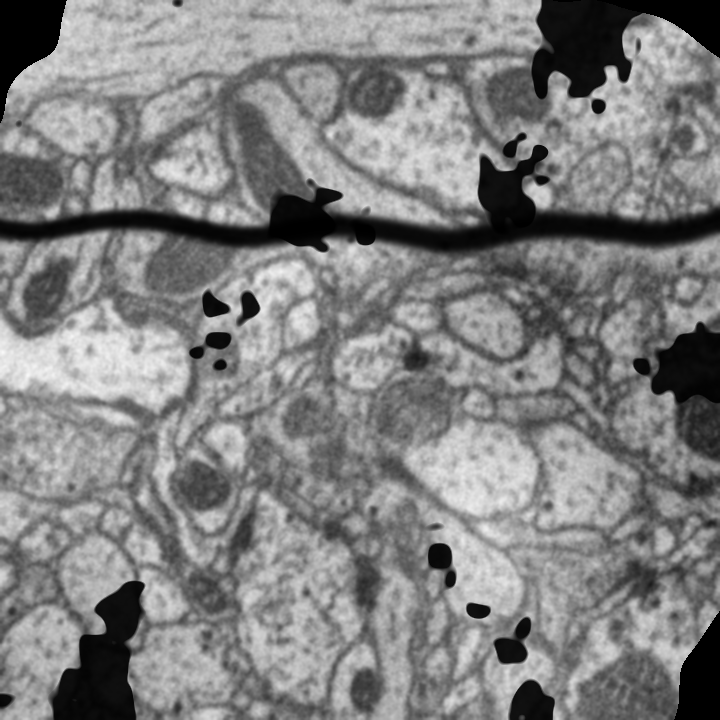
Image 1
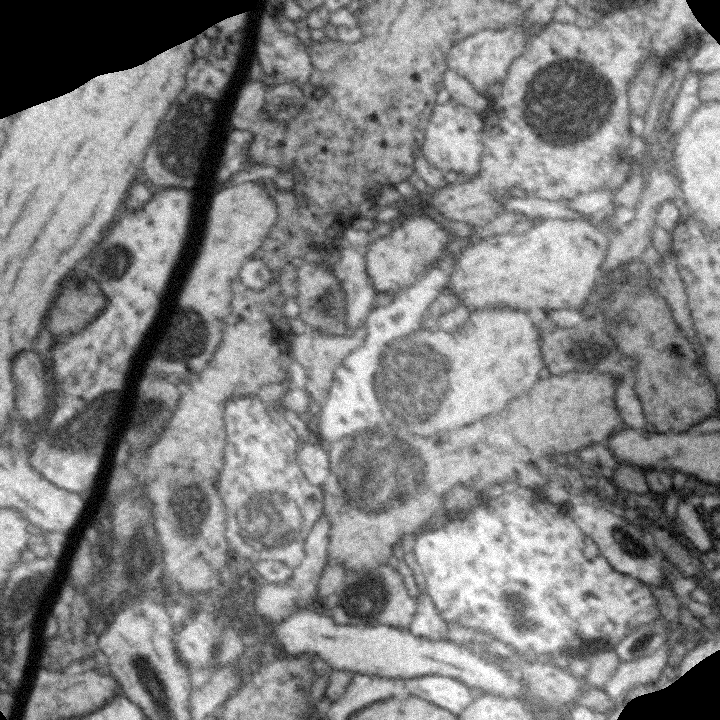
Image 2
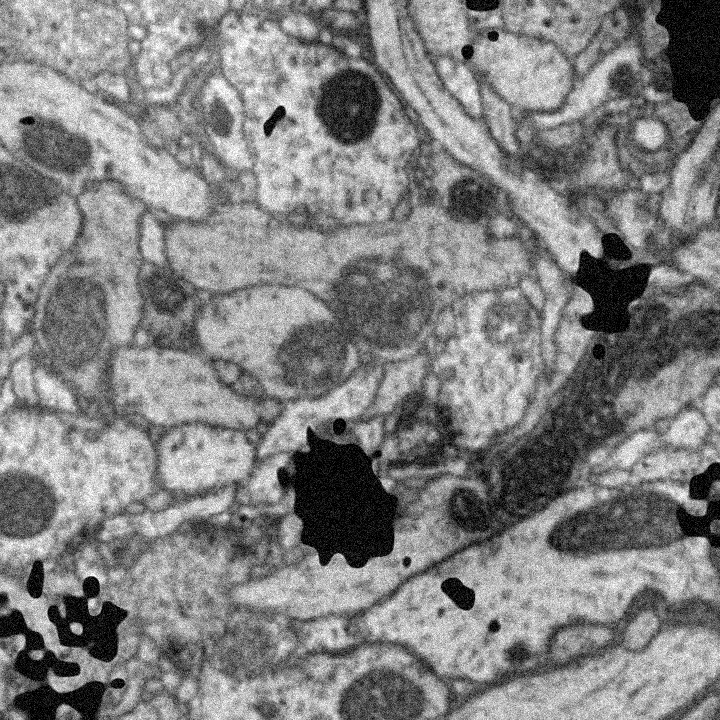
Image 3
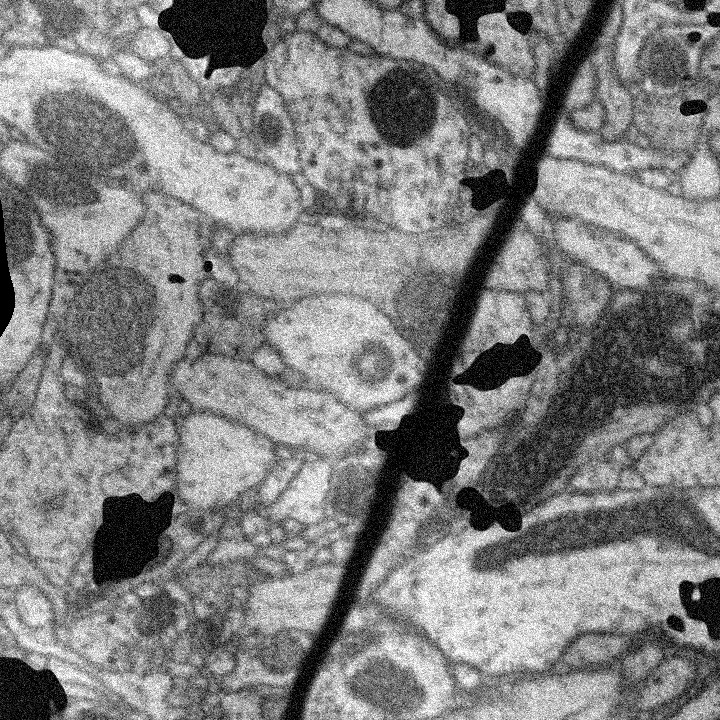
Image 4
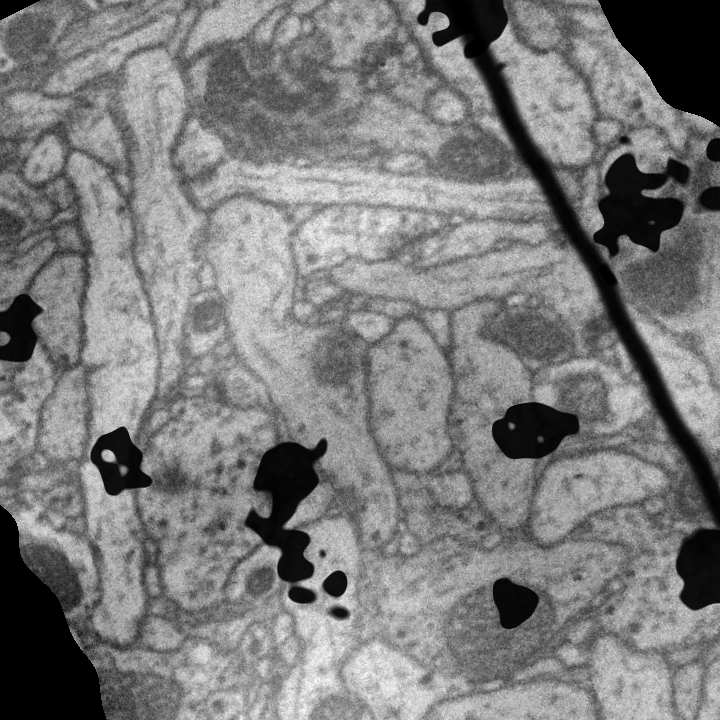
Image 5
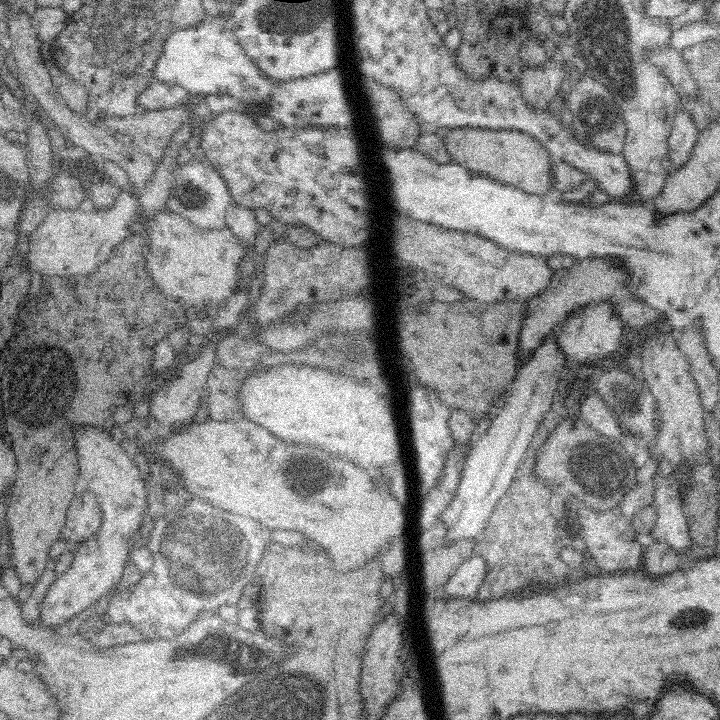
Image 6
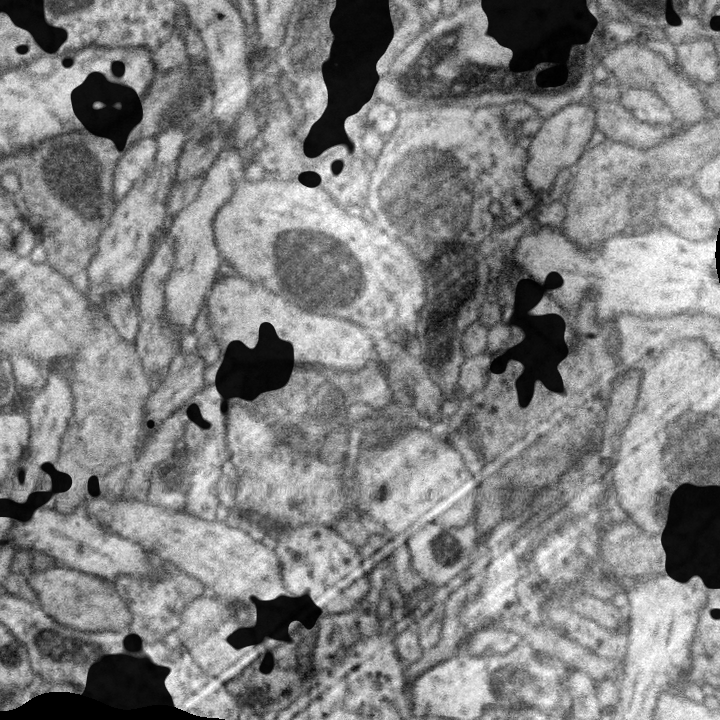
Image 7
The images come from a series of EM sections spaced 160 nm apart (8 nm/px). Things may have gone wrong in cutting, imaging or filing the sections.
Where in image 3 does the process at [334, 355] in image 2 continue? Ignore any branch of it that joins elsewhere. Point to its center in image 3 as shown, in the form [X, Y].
[402, 378]

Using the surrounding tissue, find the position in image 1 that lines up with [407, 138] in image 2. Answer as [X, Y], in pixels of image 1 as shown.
[616, 286]

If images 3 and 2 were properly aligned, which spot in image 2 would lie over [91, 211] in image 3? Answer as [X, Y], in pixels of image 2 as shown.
[676, 387]

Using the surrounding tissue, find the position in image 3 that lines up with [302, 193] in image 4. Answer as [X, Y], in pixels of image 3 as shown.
[254, 187]

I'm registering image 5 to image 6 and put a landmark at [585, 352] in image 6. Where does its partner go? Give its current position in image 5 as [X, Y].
[204, 128]

